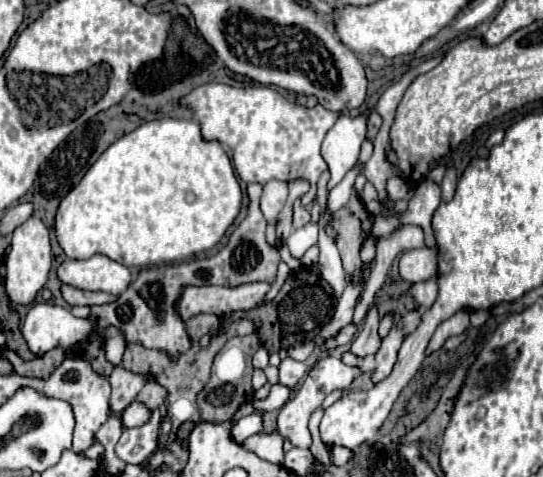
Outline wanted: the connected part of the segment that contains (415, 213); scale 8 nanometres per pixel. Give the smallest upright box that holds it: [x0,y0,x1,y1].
[401,180,441,248]

